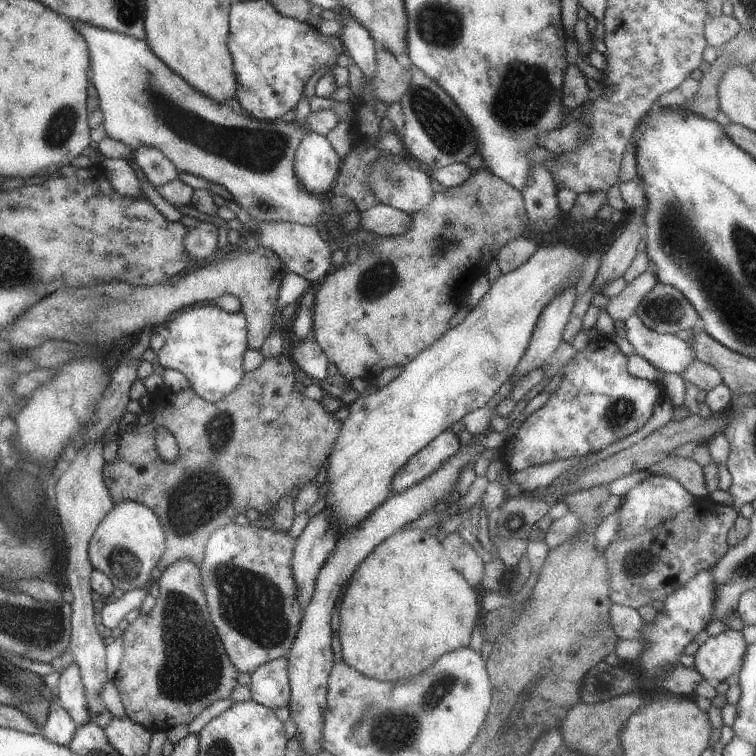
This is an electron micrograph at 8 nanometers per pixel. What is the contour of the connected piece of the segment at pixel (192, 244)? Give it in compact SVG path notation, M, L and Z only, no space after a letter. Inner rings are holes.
M204 222L187 230L183 244L190 259L195 262L211 260L218 252L216 230L213 225Z

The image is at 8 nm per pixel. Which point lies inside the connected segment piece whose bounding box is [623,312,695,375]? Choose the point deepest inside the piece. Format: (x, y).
(667, 353)

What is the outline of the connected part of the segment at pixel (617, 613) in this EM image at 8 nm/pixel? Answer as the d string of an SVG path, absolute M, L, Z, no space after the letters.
M611 602L608 619L618 639L640 641L642 638L641 629L644 621L639 617L637 609Z

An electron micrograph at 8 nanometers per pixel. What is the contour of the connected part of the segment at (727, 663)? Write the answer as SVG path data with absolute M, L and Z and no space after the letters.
M726 628L717 635L709 634L692 655L693 667L709 684L716 685L721 680L732 680L734 668L739 666L747 647L741 631Z

